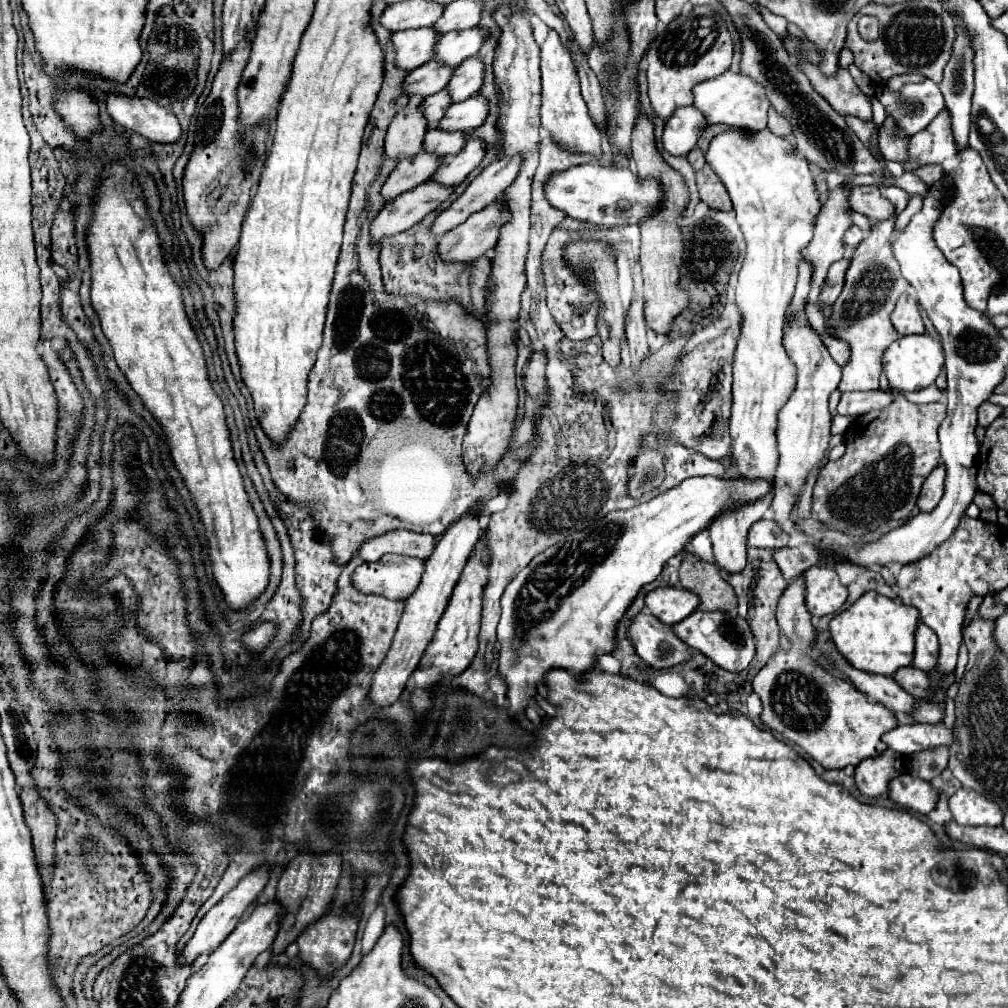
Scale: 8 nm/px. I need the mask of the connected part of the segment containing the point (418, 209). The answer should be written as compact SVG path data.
M426 180L418 188L412 188L396 196L392 202L386 204L380 216L376 216L370 230L372 238L382 240L382 236L394 236L398 232L412 228L426 214L430 214L442 202L446 202L452 192L454 186L444 186L436 180Z

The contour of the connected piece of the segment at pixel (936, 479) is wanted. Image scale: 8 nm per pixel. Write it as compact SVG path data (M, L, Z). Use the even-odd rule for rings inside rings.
M938 464L924 480L922 492L918 496L918 506L922 512L934 510L936 504L940 502L940 498L944 496L944 476L946 476L946 468L944 468L944 464Z

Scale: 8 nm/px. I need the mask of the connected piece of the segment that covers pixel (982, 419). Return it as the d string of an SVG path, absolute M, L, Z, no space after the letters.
M986 402L986 404L982 404L982 408L978 408L978 424L980 426L990 426L994 422L994 418L998 418L1002 412L1004 412L1002 406Z

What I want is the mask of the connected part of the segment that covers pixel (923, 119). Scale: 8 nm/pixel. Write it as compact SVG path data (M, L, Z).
M932 80L906 84L898 92L888 86L880 86L876 96L884 104L888 116L900 128L898 134L904 138L924 130L944 108L940 88Z

